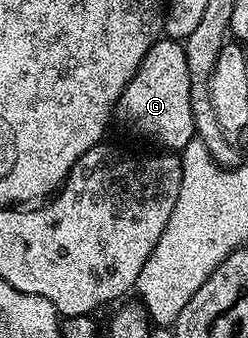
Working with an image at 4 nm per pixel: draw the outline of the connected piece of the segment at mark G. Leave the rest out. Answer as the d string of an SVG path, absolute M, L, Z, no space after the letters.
M163 38L149 48L118 100L116 114L168 150L181 151L195 139L191 80L186 50L179 41Z

